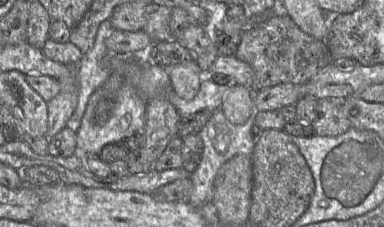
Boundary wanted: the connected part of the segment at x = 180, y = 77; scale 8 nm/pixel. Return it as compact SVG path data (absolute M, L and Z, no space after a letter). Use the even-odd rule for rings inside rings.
M196 61L183 62L167 70L175 93L185 101L193 100L204 78Z

